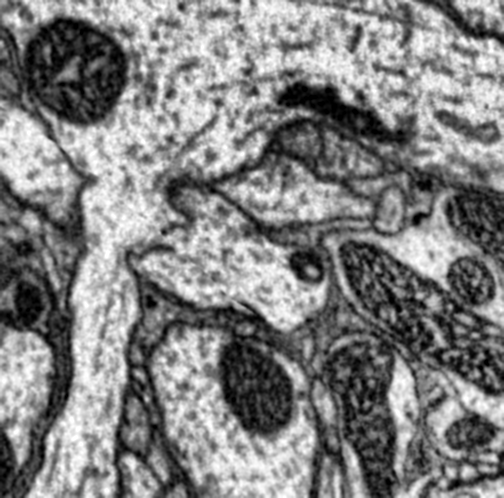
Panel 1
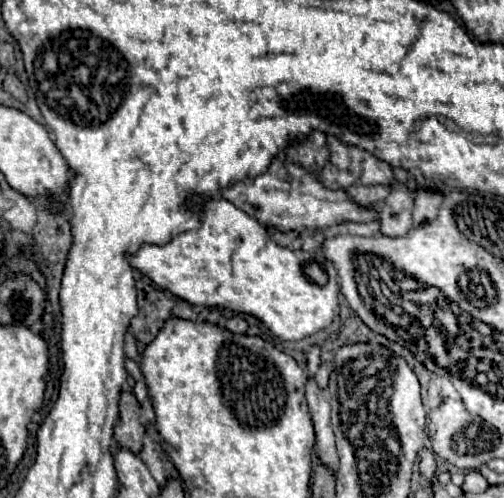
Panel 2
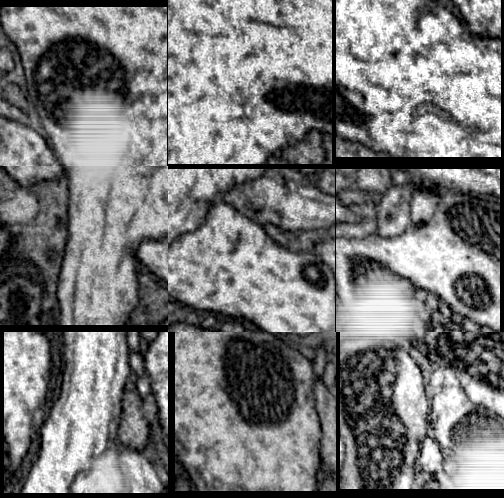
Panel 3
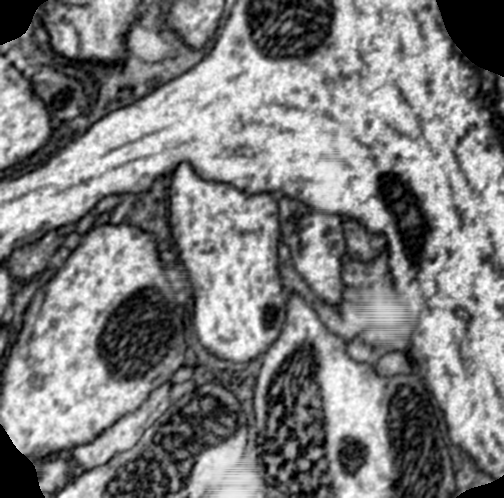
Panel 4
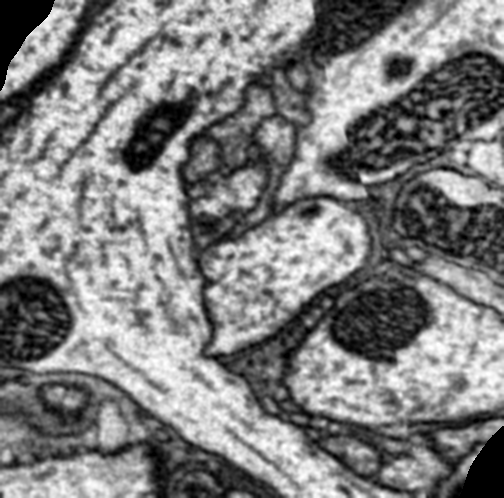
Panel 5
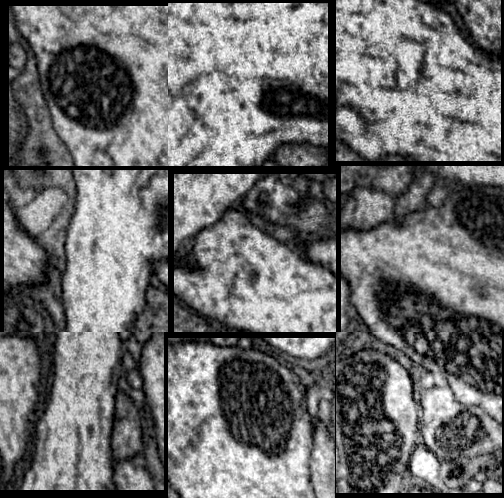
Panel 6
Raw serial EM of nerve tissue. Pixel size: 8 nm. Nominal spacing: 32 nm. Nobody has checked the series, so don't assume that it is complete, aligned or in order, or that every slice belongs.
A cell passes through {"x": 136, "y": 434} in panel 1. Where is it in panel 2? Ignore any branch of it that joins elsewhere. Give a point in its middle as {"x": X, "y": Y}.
{"x": 129, "y": 430}

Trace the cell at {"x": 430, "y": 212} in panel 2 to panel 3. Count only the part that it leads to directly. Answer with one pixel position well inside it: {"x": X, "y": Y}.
{"x": 423, "y": 204}

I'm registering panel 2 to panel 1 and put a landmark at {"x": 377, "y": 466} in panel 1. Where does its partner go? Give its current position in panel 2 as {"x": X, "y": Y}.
{"x": 371, "y": 460}

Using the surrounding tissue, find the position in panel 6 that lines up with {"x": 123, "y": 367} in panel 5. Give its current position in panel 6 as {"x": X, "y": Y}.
{"x": 95, "y": 195}

